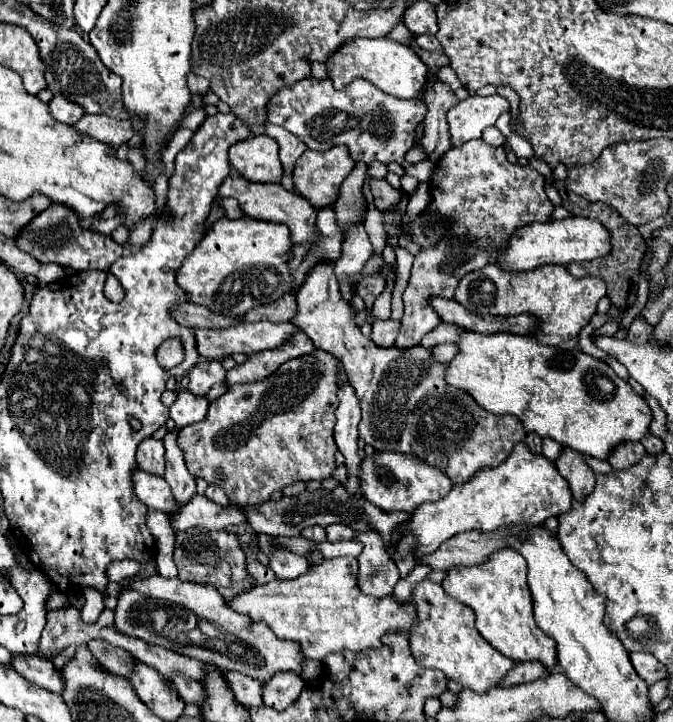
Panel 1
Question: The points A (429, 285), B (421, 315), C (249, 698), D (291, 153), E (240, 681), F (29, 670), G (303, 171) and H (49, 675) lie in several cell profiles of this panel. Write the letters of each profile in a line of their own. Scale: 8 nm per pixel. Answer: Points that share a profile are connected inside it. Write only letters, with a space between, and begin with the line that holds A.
A B
C E
D
F H
G

